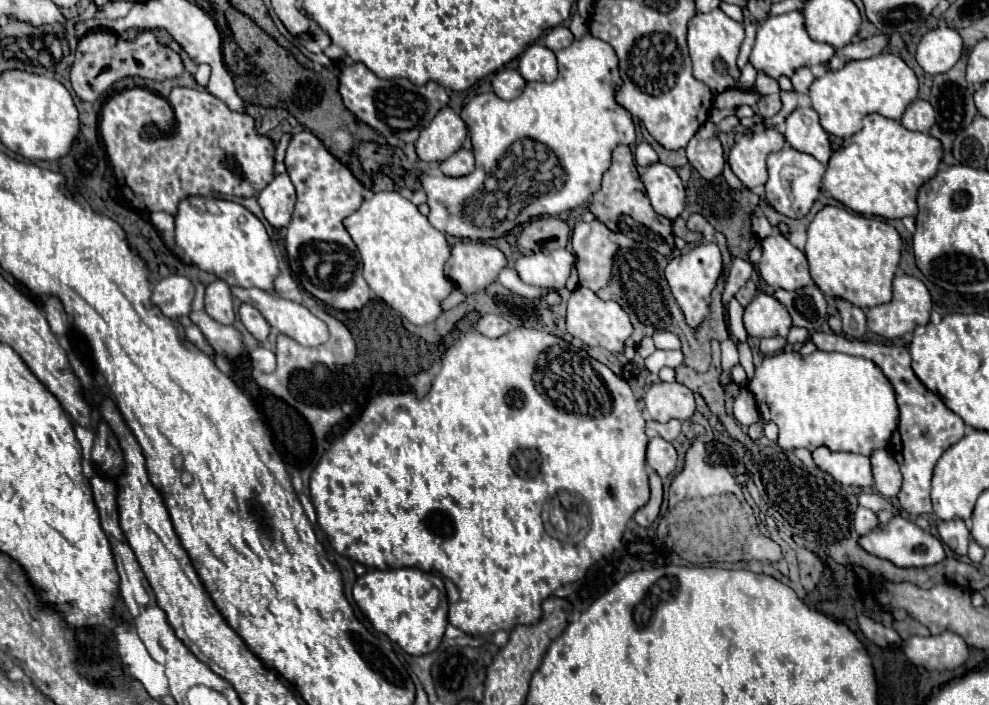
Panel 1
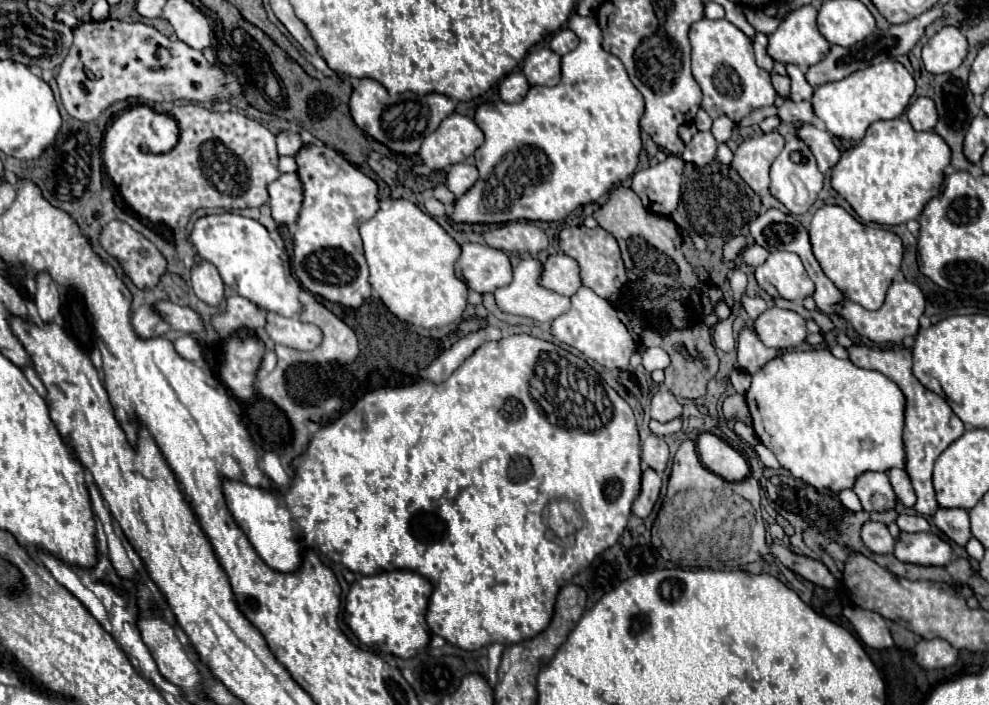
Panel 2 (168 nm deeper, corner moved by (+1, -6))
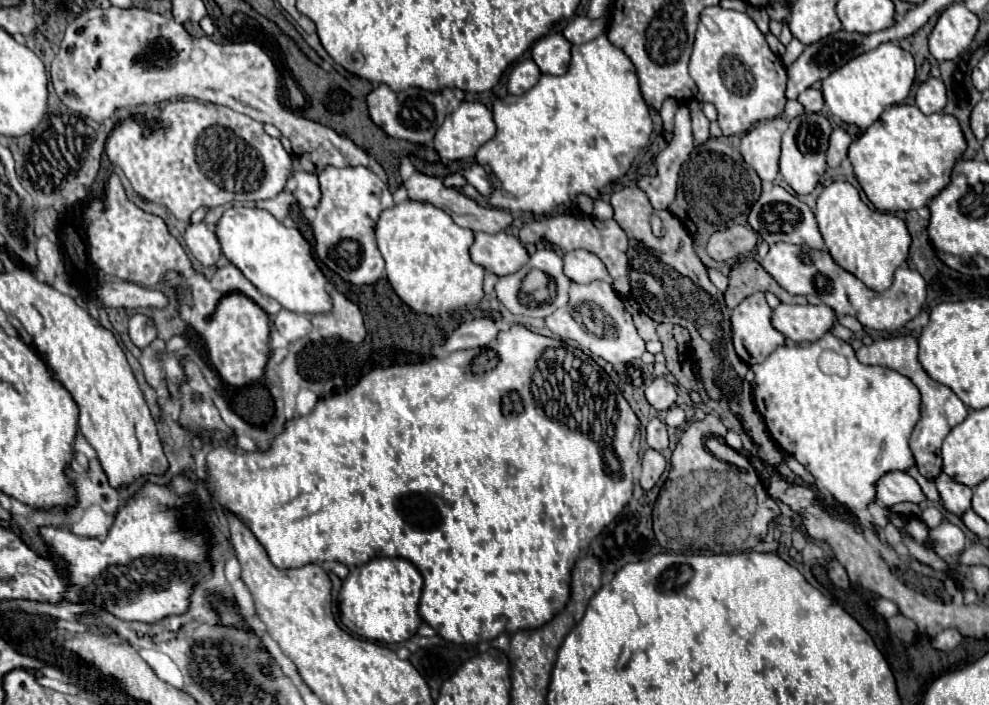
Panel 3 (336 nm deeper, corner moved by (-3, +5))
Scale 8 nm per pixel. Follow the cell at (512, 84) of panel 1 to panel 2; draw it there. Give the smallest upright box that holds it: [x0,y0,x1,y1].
[500,72,530,102]

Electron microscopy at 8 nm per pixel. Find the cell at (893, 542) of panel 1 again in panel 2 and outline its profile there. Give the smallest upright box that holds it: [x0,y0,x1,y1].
[896,532,952,566]

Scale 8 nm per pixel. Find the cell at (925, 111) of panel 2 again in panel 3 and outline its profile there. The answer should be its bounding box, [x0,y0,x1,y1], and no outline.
[916,77,946,115]

